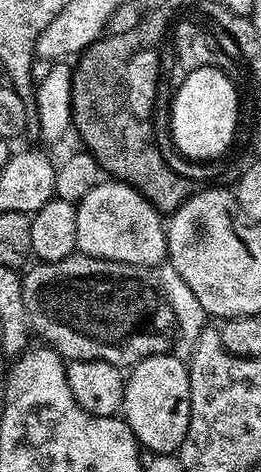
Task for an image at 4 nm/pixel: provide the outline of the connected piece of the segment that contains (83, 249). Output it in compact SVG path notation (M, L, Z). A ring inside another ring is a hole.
M113 178L96 186L96 190L84 194L84 198L76 205L77 251L83 256L153 269L168 256L166 229L163 217L148 200L135 188L129 188Z

